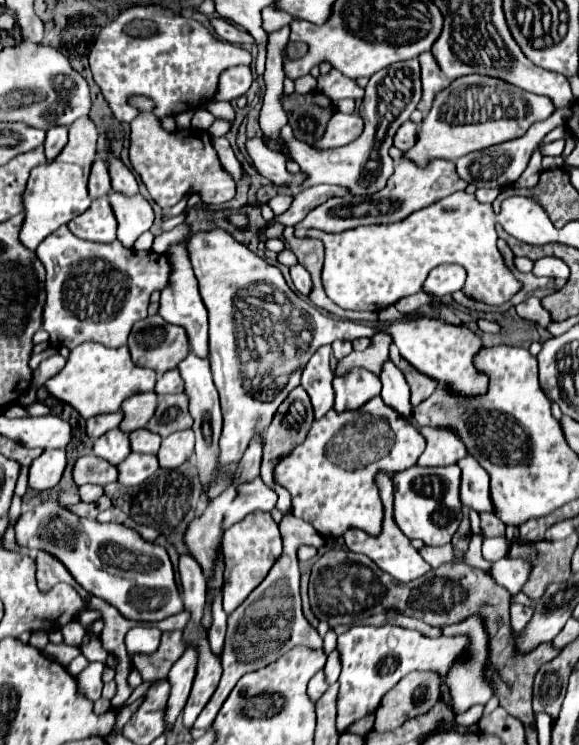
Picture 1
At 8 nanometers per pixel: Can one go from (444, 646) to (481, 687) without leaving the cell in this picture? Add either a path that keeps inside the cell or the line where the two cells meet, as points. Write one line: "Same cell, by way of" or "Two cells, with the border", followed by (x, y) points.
Two cells, with the border (443, 635), (446, 635), (447, 637), (469, 635), (470, 640), (473, 642), (473, 659), (471, 659), (469, 663), (461, 663), (460, 665)

